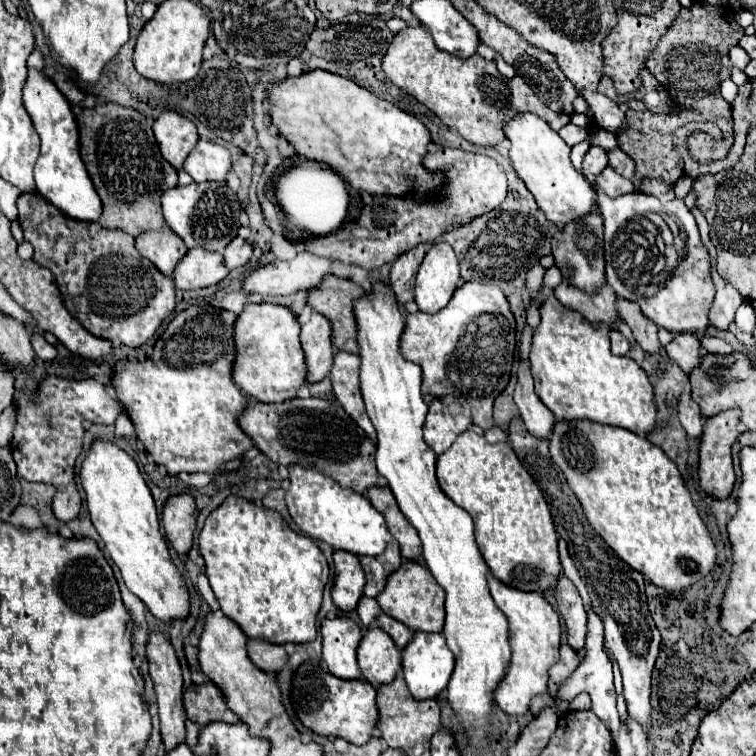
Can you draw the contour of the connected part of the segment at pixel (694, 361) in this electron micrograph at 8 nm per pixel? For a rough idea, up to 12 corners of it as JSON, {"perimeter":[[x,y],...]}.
{"perimeter":[[676,334],[664,350],[684,372],[700,364],[696,334]]}

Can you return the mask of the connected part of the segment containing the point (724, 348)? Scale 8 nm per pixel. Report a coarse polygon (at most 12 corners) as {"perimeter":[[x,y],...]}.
{"perimeter":[[705,335],[702,346],[712,354],[734,349],[720,338]]}

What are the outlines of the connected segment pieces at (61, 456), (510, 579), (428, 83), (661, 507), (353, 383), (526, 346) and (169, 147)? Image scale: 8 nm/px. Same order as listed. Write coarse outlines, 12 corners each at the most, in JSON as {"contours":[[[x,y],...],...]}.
{"contours":[[[46,376],[20,396],[12,456],[54,484],[54,516],[80,512],[74,464],[84,424],[114,424],[118,400],[94,378]],[[466,430],[438,456],[496,580],[556,584],[548,502],[508,442]],[[424,26],[400,30],[382,70],[448,128],[480,146],[534,112],[520,78],[474,54],[454,58]],[[556,422],[550,454],[628,566],[682,592],[716,566],[676,462]],[[336,352],[330,380],[346,414],[376,444],[360,394],[360,358]],[[528,325],[519,341],[520,359],[529,360],[533,330]],[[174,110],[154,126],[162,156],[180,170],[198,142],[196,126]]]}

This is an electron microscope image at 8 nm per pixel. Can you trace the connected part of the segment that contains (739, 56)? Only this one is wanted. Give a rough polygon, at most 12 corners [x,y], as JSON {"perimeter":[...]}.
{"perimeter":[[740,46],[730,48],[730,60],[738,68],[746,68],[748,54]]}

